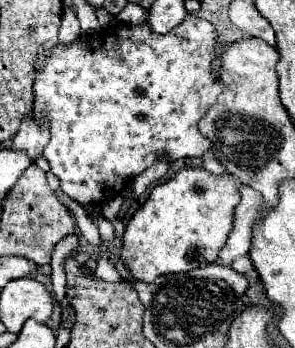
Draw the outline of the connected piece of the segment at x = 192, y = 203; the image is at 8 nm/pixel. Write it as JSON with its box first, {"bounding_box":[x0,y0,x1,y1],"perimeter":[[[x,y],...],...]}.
{"bounding_box":[121,167,241,283],"perimeter":[[[203,167],[181,169],[175,177],[157,185],[125,227],[121,261],[131,269],[131,275],[151,283],[159,275],[213,263],[233,229],[233,215],[241,197],[239,185],[235,175],[215,175]]]}

